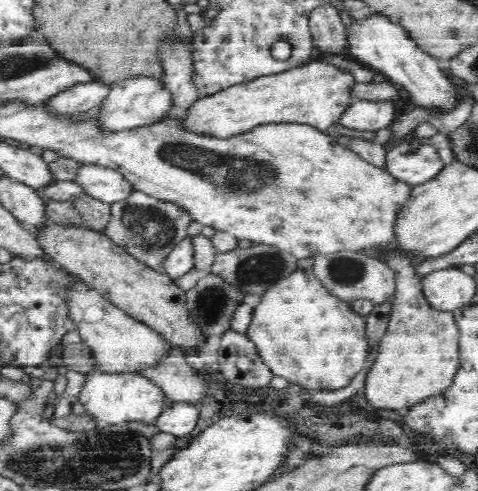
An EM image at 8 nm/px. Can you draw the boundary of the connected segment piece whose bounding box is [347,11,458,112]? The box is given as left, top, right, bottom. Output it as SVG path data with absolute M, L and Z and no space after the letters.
M373 11L352 19L347 28L347 45L347 57L379 70L387 80L405 90L410 102L416 105L446 105L446 112L451 112L458 105L453 102L452 84L442 72L443 64L424 51L406 27L392 21L388 15Z

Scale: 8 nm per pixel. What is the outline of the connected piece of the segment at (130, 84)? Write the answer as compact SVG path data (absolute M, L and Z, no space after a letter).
M146 74L136 78L118 78L114 82L116 84L112 84L110 94L101 104L102 111L98 116L98 119L104 121L106 129L124 130L144 126L160 121L176 108L176 95L162 77Z

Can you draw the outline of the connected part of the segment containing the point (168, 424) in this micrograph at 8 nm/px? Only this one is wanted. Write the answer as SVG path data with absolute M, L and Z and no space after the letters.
M173 402L164 409L154 425L161 430L179 437L190 434L200 420L199 404L188 402Z

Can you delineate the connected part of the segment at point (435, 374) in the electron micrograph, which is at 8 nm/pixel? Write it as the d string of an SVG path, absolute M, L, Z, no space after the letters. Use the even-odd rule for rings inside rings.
M393 245L356 248L358 251L372 249L378 252L378 261L395 272L396 300L389 326L380 340L378 356L365 380L365 396L377 408L402 408L442 394L452 386L456 372L460 370L460 328L454 310L440 310L432 307L424 296L423 278L418 266L401 254ZM422 382L422 384L406 384Z

